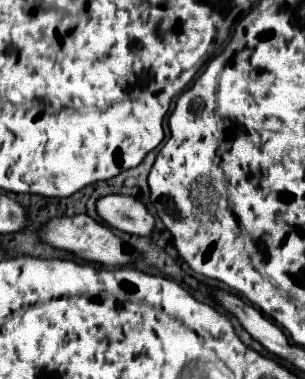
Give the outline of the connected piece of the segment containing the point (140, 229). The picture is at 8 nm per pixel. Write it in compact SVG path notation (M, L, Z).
M111 194L99 198L95 210L101 216L101 220L107 222L109 226L135 236L149 236L155 226L155 220L147 212L145 204L133 196Z

